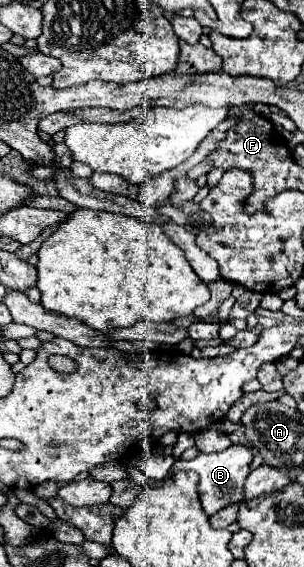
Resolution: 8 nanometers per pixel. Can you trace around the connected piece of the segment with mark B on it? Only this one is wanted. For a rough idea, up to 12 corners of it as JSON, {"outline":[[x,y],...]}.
{"outline":[[251,445],[175,461],[199,475],[203,511],[245,499]]}

